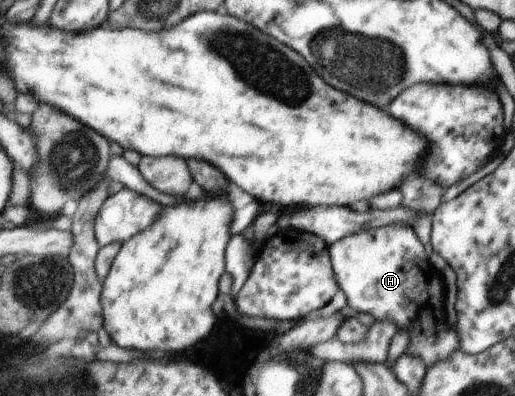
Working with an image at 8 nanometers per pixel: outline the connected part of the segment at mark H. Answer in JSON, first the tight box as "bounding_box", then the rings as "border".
{"bounding_box":[329,223,459,368],"border":[[[400,223],[382,227],[359,229],[346,234],[329,246],[332,271],[346,296],[347,305],[355,313],[370,314],[374,319],[387,319],[396,324],[398,329],[409,333],[409,342],[405,353],[417,355],[422,363],[430,368],[440,360],[448,359],[459,348],[459,336],[454,328],[446,323],[444,314],[444,284],[439,270],[432,268],[425,257],[423,245],[409,225]]]}

